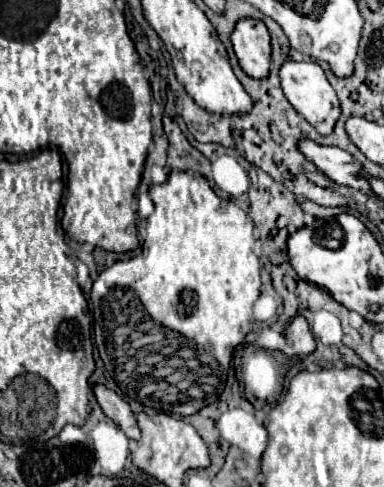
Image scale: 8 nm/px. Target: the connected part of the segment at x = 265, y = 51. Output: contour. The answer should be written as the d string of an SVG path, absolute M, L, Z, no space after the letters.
M241 20L231 34L231 42L245 74L259 80L267 78L271 70L271 38L267 26L261 20Z

